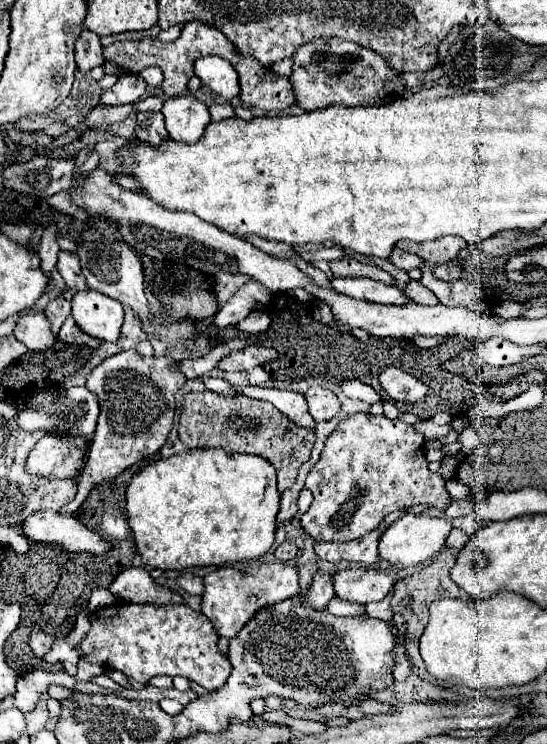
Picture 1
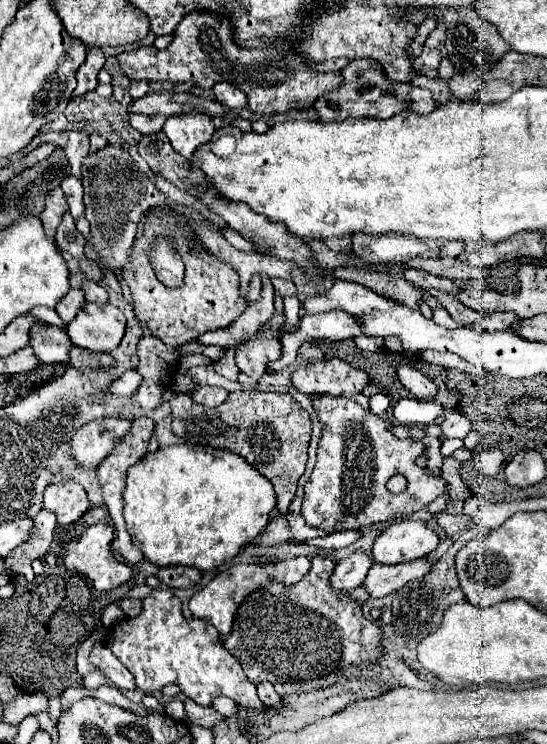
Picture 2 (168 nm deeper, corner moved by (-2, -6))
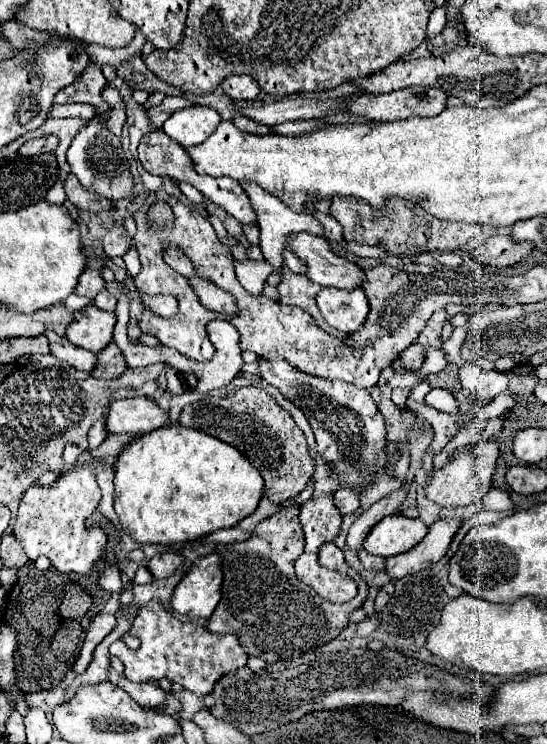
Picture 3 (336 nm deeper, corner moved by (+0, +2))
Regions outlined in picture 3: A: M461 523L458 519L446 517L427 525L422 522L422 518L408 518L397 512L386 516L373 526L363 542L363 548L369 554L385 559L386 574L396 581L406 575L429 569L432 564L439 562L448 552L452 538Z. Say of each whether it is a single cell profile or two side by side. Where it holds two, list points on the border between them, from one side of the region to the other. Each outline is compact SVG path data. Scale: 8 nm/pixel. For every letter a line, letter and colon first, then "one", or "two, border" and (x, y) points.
A: two, border (429, 525), (424, 537), (408, 551), (395, 553), (384, 558)

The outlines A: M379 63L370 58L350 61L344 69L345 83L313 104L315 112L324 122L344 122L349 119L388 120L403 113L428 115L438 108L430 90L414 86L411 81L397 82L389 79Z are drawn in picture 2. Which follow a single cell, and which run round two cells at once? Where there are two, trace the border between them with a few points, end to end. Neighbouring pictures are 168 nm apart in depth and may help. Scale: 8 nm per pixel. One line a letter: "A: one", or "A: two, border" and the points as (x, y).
A: one

